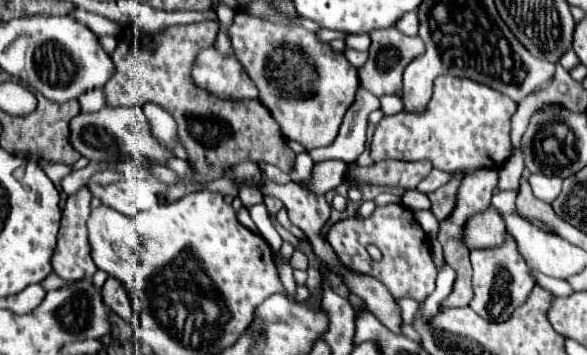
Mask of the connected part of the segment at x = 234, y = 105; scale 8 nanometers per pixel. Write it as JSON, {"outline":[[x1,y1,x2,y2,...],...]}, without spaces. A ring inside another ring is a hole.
{"outline":[[207,19,191,25,167,27,155,35,147,33,123,33,113,57,115,73,105,85,107,105,139,105,147,101,157,103,173,115,179,127,179,137,189,153,189,163,197,171,191,179,183,179,181,185,161,185,159,199,175,201,183,193,197,191,205,181,217,179,225,169,249,159,267,161,281,169,291,171,295,153,283,145,283,135,275,125,271,113,257,99,221,99,211,91,199,89,191,77,191,67,201,49,213,45,217,37,217,21]]}

